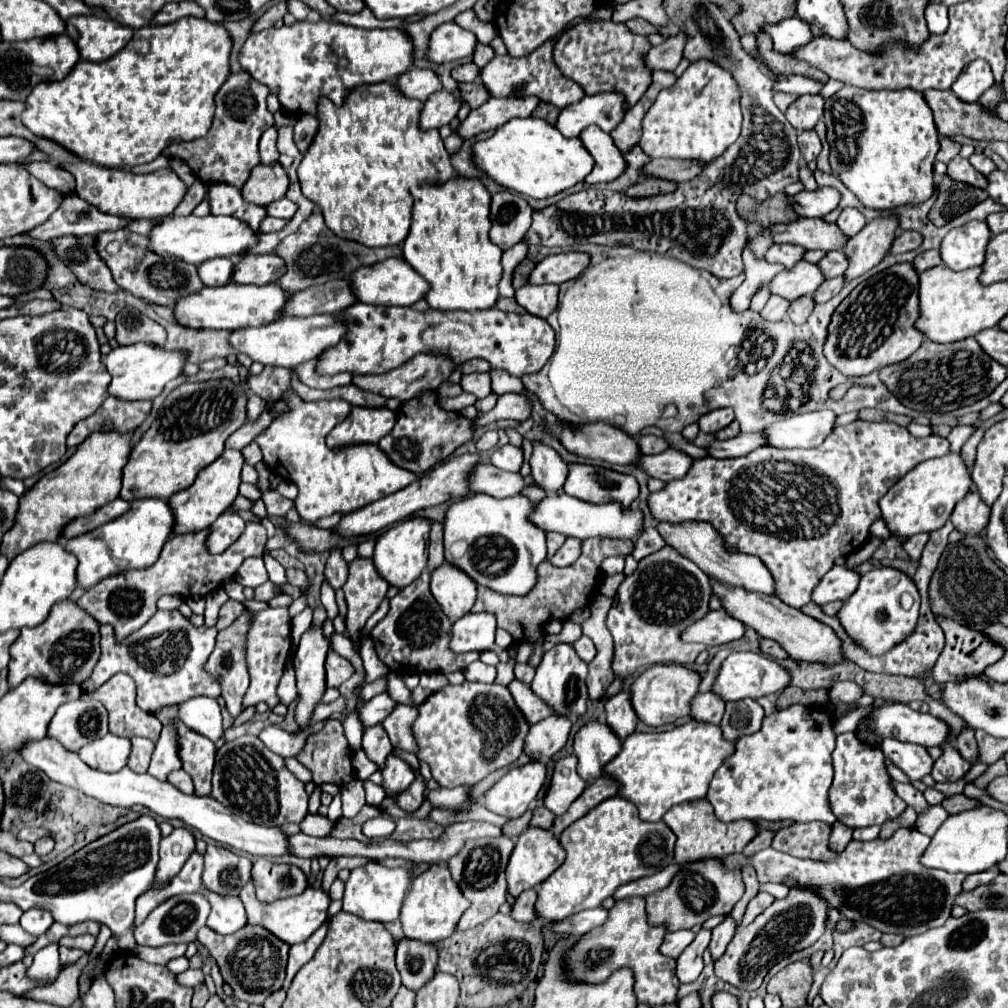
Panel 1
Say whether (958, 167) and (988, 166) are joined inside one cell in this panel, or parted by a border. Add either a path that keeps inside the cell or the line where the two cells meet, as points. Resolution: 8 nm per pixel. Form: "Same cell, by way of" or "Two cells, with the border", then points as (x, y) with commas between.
Two cells, with the border (969, 159), (970, 163), (978, 171), (980, 171), (982, 175), (987, 176)

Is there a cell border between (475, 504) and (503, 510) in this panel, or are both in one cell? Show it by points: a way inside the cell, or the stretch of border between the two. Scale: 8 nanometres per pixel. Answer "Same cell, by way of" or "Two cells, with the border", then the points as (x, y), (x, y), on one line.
Same cell, by way of (489, 506)

